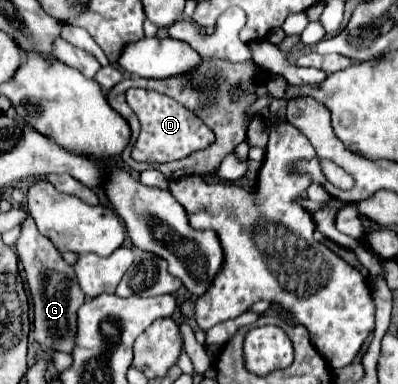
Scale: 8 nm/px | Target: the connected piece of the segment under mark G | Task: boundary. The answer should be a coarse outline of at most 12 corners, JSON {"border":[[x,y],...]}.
{"border":[[32,218],[16,252],[34,300],[34,340],[72,352],[84,304],[74,268]]}

